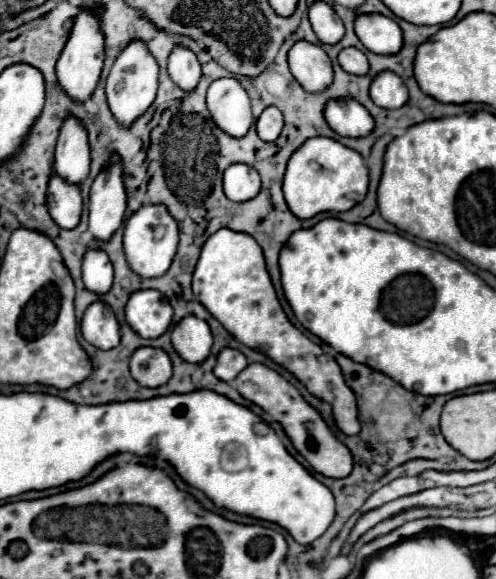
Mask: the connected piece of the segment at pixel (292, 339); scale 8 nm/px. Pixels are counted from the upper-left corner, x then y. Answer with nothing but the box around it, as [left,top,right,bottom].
[193,227,361,435]

